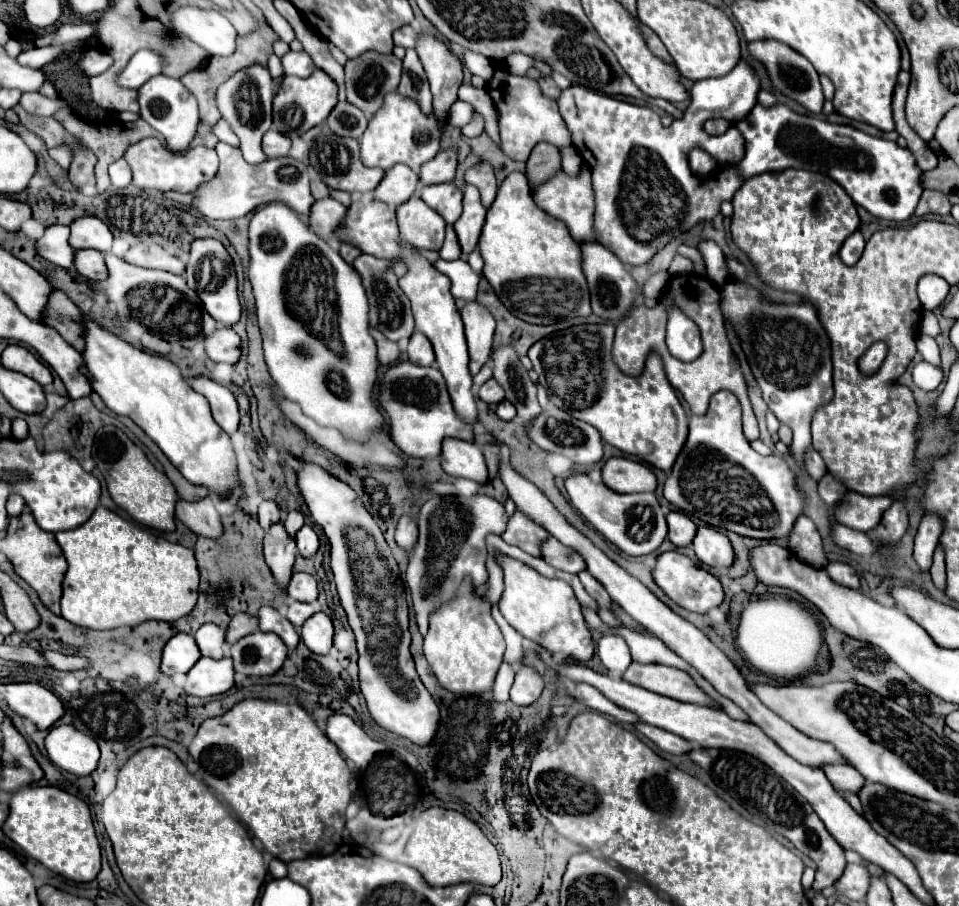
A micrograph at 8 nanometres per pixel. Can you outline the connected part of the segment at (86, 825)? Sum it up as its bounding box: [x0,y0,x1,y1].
[2,786,100,882]

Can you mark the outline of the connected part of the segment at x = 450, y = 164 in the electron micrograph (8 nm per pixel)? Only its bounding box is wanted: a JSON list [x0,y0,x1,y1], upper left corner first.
[420,148,458,184]

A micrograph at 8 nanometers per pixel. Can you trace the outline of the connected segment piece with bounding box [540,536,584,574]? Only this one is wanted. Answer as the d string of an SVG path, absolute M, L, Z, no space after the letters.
M548 536L540 546L540 554L550 566L558 570L564 570L570 574L578 574L580 570L584 570L584 562L580 554L576 554L576 550L568 550L568 546L560 546L556 538Z

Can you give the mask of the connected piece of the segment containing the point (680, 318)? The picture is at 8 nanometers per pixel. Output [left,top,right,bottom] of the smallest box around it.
[666,308,702,362]

